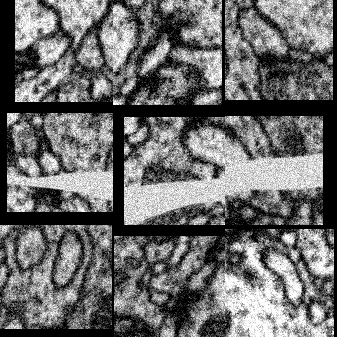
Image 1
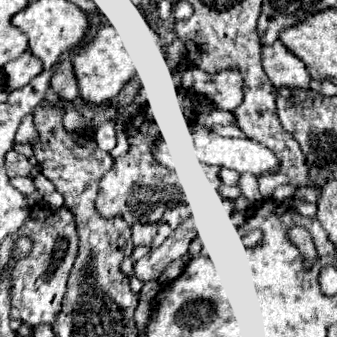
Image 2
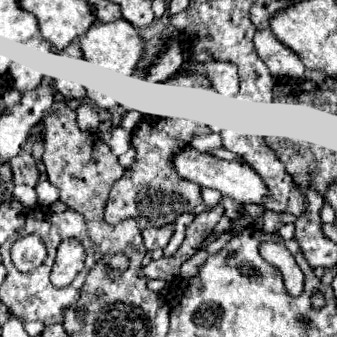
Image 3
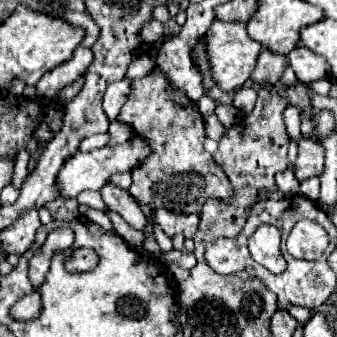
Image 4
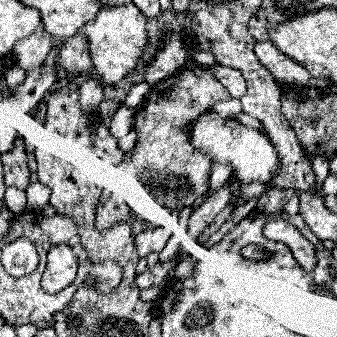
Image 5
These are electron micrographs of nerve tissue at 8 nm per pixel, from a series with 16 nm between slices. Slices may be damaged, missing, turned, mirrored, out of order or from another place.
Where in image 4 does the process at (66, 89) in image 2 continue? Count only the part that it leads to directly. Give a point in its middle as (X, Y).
(269, 68)

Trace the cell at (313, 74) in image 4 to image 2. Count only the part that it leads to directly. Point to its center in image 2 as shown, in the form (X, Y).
(20, 73)

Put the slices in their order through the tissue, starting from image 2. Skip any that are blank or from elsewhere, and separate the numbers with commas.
2, 1, 3, 5, 4

